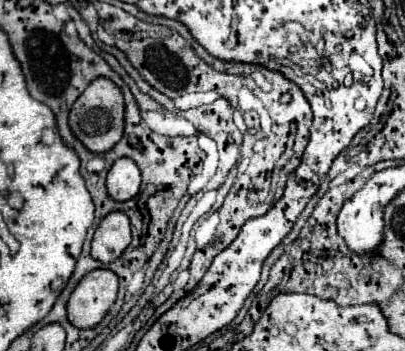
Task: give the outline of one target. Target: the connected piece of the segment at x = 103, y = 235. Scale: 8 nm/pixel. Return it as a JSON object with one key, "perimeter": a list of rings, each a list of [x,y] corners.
{"perimeter":[[[111,212],[101,220],[93,236],[91,256],[99,262],[117,260],[129,242],[131,242],[131,228],[127,216],[123,212]]]}

